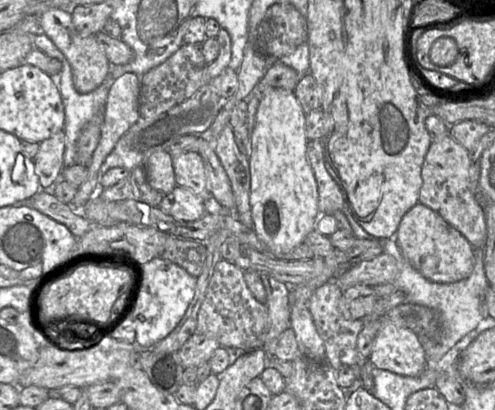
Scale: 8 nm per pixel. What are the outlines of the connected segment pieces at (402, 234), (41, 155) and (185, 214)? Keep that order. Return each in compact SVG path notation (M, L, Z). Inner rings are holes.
M421 203L405 214L394 238L411 265L433 282L459 282L468 278L474 269L475 249L471 243L440 214Z
M59 131L40 143L39 153L35 156L35 172L41 189L52 188L63 169L65 133Z
M176 185L158 206L163 212L183 221L195 221L205 213L205 200L192 190Z

